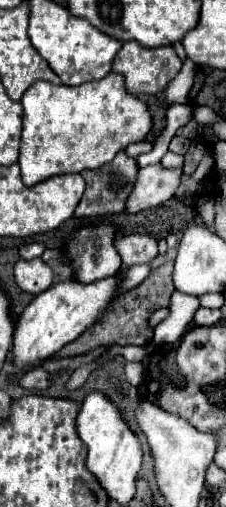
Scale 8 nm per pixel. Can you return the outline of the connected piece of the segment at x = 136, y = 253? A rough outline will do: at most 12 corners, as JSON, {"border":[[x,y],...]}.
{"border":[[148,234],[116,240],[124,266],[146,264],[158,254]]}

